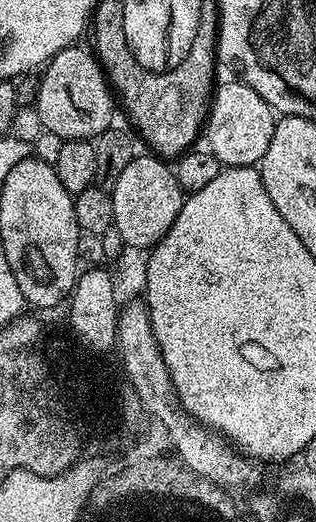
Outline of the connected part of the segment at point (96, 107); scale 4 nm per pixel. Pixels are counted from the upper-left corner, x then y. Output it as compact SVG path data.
M79 46L60 50L41 69L38 81L38 96L33 107L38 108L38 120L51 132L63 140L89 140L101 132L111 131L116 100L106 79L102 65L93 51L86 52Z

